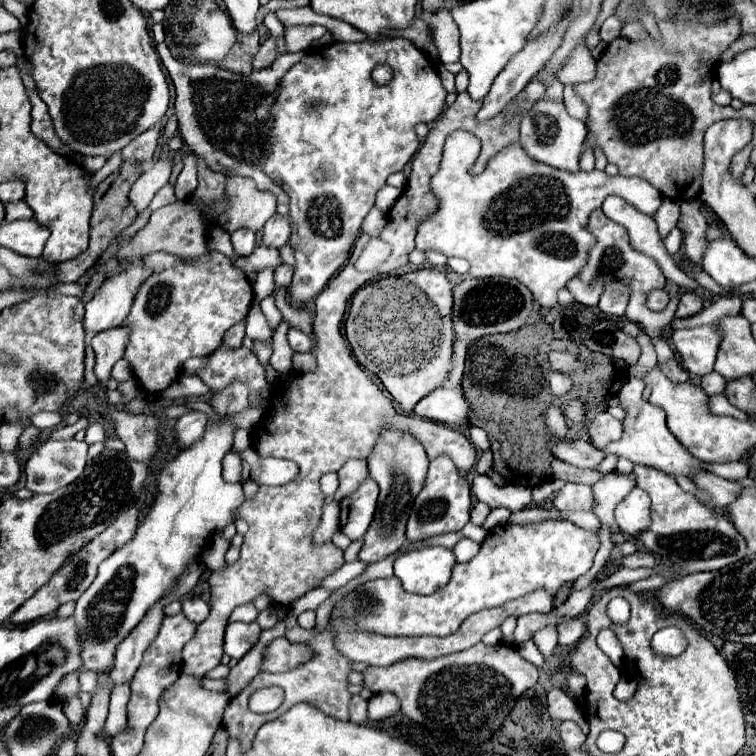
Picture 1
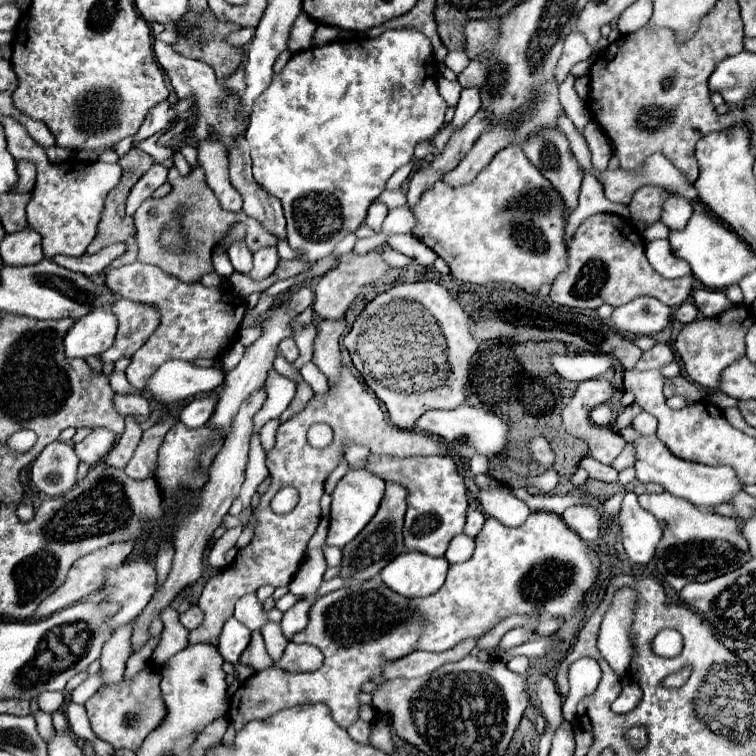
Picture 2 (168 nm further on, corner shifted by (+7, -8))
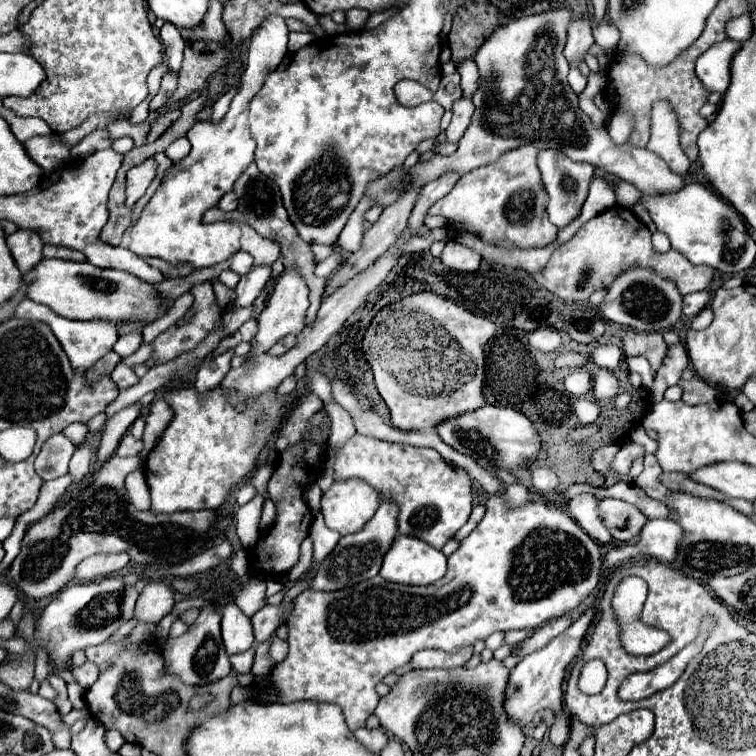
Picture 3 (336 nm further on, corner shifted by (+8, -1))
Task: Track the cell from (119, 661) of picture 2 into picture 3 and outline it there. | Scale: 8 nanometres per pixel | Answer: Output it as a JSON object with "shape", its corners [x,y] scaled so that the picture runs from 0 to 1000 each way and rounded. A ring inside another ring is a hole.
{"shape":[[[197,769],[187,782],[187,790],[179,800],[179,816],[189,824],[210,824],[231,798],[231,779],[216,769]]]}

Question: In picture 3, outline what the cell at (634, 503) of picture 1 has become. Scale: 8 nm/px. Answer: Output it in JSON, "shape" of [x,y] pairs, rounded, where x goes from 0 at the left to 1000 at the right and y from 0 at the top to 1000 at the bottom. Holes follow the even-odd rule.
{"shape":[[[858,687],[840,721],[845,731],[869,737],[872,742],[893,742],[893,731],[903,716],[903,697],[888,687]]]}

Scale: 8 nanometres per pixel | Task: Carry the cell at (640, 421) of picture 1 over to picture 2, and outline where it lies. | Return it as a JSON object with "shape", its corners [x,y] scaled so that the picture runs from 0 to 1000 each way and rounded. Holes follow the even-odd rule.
{"shape":[[[847,545],[836,556],[836,566],[847,574],[847,579],[841,579],[836,585],[839,603],[841,603],[839,619],[841,619],[841,632],[847,638],[873,640],[873,643],[878,643],[878,648],[884,653],[889,653],[894,659],[913,661],[921,669],[947,669],[947,667],[963,664],[974,651],[981,648],[981,640],[966,616],[931,616],[923,611],[905,611],[902,606],[894,606],[870,582],[868,563],[870,563],[870,556],[857,545]]]}

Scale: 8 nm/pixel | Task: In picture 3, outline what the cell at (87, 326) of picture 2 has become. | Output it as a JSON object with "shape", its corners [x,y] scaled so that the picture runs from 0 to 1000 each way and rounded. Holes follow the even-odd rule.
{"shape":[[[33,396],[22,411],[20,411],[22,419],[28,422],[44,422],[44,425],[57,425],[67,433],[67,438],[73,440],[73,446],[78,448],[86,470],[91,472],[91,480],[99,491],[112,491],[118,485],[123,485],[136,470],[142,470],[149,456],[155,454],[157,448],[157,440],[155,440],[155,433],[147,427],[147,425],[94,425],[94,422],[86,422],[86,419],[78,419],[73,417],[67,409],[62,409],[60,403],[52,403],[41,396]]]}

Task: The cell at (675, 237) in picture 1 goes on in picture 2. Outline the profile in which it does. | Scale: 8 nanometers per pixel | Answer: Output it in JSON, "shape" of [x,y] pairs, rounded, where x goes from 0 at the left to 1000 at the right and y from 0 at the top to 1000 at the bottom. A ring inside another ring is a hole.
{"shape":[[[865,294],[860,296],[854,304],[852,304],[852,320],[862,320],[862,317],[870,317],[870,315],[884,315],[884,302],[878,302],[876,294]]]}

